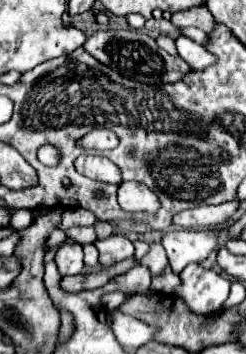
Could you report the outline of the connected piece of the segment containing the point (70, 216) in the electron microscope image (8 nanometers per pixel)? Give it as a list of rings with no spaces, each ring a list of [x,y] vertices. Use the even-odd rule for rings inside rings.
[[[69,208],[63,214],[63,226],[59,226],[61,230],[67,230],[67,226],[93,226],[97,222],[95,214],[83,208]]]

